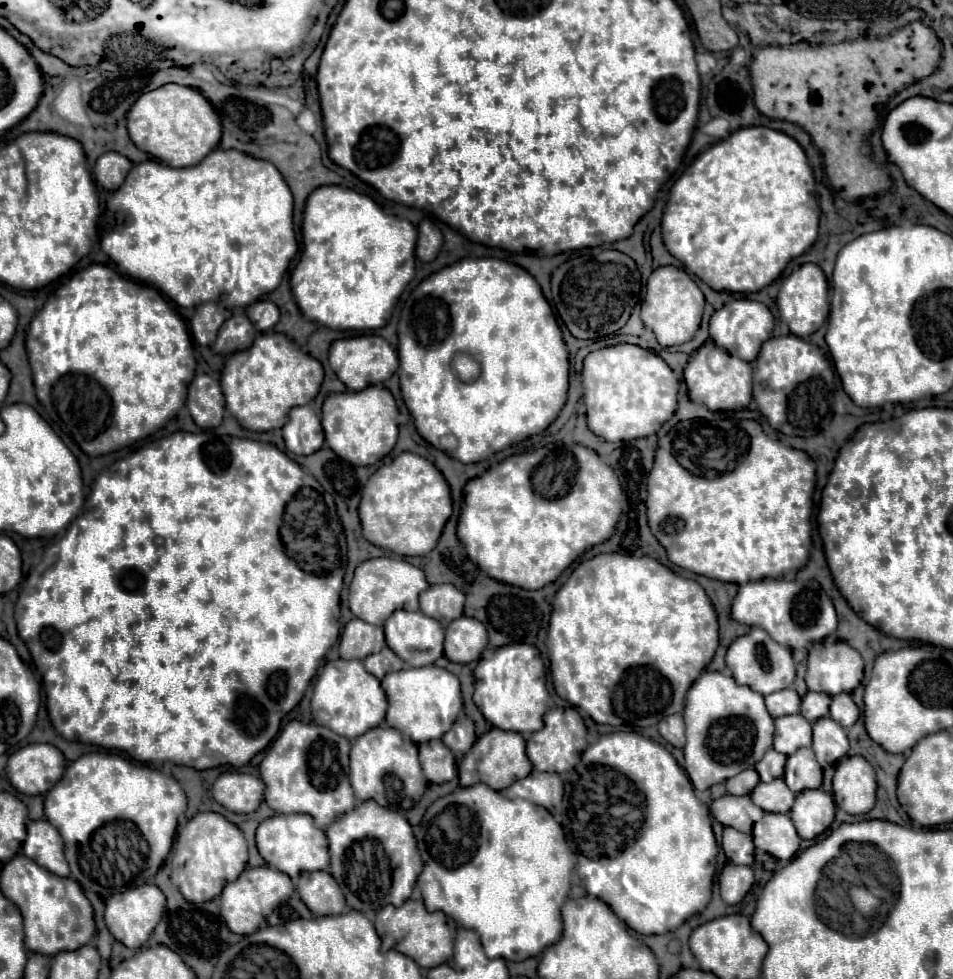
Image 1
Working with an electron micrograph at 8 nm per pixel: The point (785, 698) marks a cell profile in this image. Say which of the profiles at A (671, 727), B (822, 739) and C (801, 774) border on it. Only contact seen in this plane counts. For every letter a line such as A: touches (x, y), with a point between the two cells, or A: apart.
A: apart
B: apart
C: apart

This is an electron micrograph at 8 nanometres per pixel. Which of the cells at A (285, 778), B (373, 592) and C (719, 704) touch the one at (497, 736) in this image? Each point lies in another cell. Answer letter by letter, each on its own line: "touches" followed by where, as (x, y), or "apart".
A: apart
B: apart
C: apart

